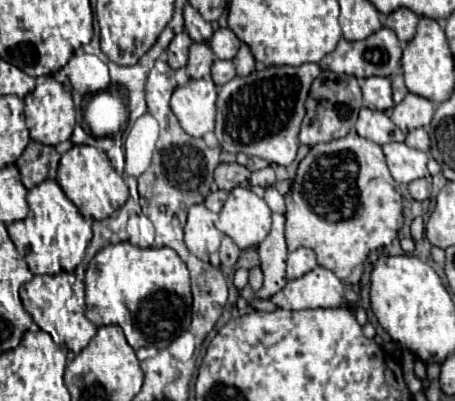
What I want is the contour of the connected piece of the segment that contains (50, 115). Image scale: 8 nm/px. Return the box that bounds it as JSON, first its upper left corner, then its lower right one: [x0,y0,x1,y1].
[25,76,75,146]

